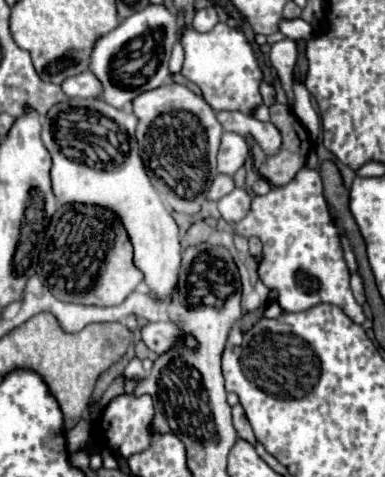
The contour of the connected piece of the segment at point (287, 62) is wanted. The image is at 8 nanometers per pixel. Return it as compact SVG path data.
M286 38L282 42L272 44L270 64L276 68L284 88L288 92L292 92L292 74L294 74L294 64L296 64L296 42Z

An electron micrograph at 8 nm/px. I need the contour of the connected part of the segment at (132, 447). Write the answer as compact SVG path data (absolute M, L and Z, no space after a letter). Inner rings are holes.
M122 394L118 398L114 398L108 408L104 410L102 418L100 418L100 432L106 436L110 450L116 452L122 458L128 458L130 454L142 452L150 446L152 434L150 434L150 424L152 424L152 416L154 416L154 406L152 406L152 398L150 396L132 396L132 394Z

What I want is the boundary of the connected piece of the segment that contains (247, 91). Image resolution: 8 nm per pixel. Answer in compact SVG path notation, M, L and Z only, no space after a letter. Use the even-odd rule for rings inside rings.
M220 22L210 32L200 34L192 26L186 26L182 32L182 48L182 74L202 90L204 100L214 110L238 110L244 114L254 114L254 110L262 104L262 96L258 92L262 70L240 30L232 30L228 24Z

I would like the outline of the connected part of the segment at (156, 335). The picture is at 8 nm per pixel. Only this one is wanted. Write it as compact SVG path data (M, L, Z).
M170 320L164 322L154 322L154 324L144 324L140 328L140 336L142 342L156 354L164 354L166 350L170 350L170 346L176 342L178 336L182 336L182 332L178 330L178 326Z

